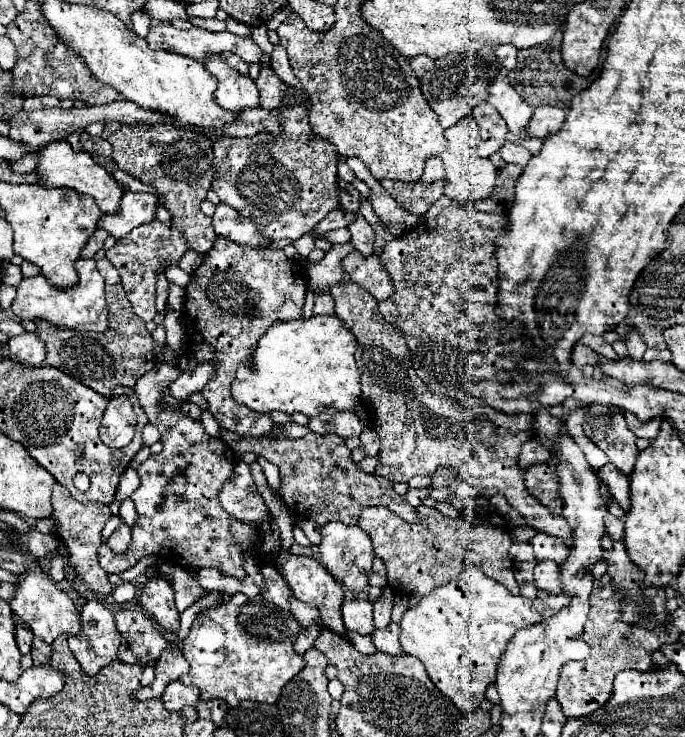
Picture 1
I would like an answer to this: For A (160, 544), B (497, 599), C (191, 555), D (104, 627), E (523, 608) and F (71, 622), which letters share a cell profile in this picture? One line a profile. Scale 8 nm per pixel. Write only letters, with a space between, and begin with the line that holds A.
A C
B E
D
F

